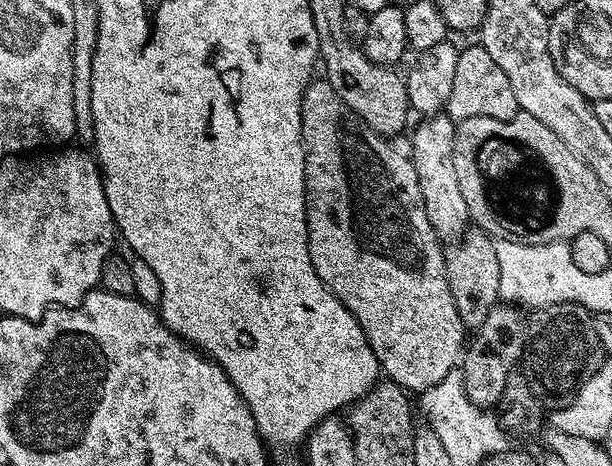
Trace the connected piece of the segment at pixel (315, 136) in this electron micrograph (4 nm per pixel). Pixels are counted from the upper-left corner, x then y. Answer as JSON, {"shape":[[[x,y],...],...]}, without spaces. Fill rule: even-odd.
{"shape":[[[313,80],[307,85],[305,96],[301,100],[301,136],[303,137],[303,151],[305,152],[305,192],[307,193],[307,239],[309,240],[309,256],[317,276],[345,304],[349,312],[361,324],[361,328],[367,337],[367,343],[373,348],[373,352],[379,361],[379,369],[390,381],[396,382],[408,392],[422,392],[433,388],[449,372],[456,369],[461,355],[465,350],[465,327],[461,316],[458,314],[457,304],[454,302],[453,292],[450,290],[450,281],[447,278],[445,246],[434,228],[430,226],[426,216],[425,204],[422,200],[421,185],[418,184],[417,174],[410,157],[399,150],[394,150],[386,137],[379,135],[355,115],[341,100],[337,93],[331,90],[326,80]],[[351,230],[367,230],[367,234],[359,234],[359,238],[351,238]]]}

